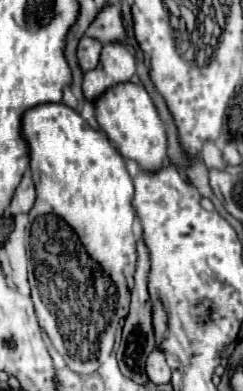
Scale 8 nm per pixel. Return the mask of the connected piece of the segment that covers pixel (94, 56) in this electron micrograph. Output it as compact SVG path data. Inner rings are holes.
M84 36L78 44L78 62L82 72L88 72L92 68L96 68L96 64L100 62L100 52L102 52L102 44L96 38L88 38Z

